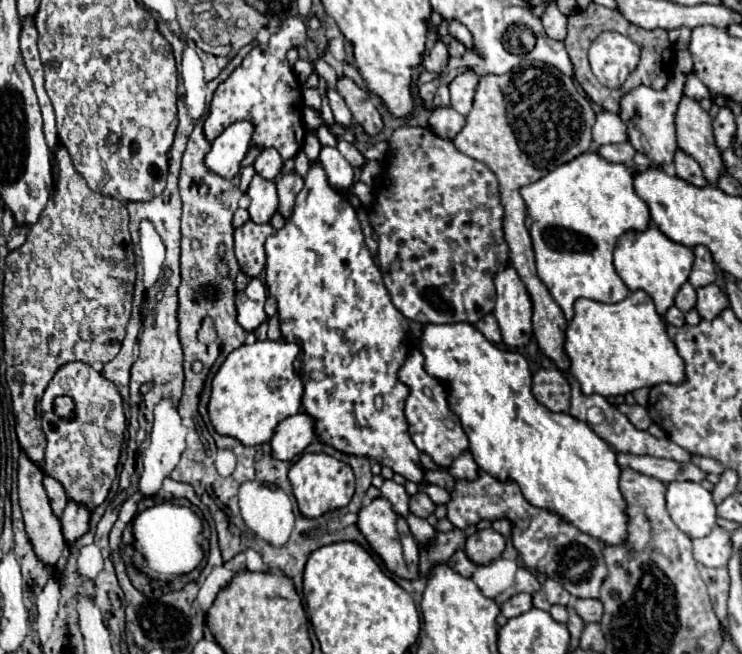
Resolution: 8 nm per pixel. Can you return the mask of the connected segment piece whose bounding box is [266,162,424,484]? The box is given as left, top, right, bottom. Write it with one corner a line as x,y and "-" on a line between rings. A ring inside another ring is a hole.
316,162
314,166
310,166
308,176
304,180
304,188
302,192
296,196
296,206
292,216
286,220
284,228
278,230
274,236
270,236
266,240
266,286
272,298
276,298
278,302
278,318
280,318
280,330
282,330
282,338
286,338
286,342
290,342
290,336
294,336
300,342
302,348
302,370
300,370
300,378
304,384
304,396
302,396
302,410
306,414
310,414
314,418
314,438
322,444
328,444
332,448
336,448
338,452
344,454
352,454
352,456
366,456
376,460
380,466
388,466
392,468
396,474
400,474
406,480
412,480
416,484
424,482
424,474
422,474
422,466
420,466
420,458
418,458
418,448
412,444
412,438
408,434
408,422
404,416
404,400
410,394
410,388
400,382
398,378
398,370
404,364
406,356
408,356
408,334
410,334
410,320
398,312
390,300
390,294
382,282
382,274
380,268
374,264
374,258
364,242
364,232
362,232
362,224
358,220
356,210
352,208
352,204
348,202
348,198
334,190
326,176
324,176
324,168
320,168
320,164

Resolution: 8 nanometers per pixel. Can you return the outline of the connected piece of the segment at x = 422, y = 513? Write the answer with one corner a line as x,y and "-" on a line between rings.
422,490
410,498
410,512
420,518
428,518
434,512
434,508
436,508
434,502

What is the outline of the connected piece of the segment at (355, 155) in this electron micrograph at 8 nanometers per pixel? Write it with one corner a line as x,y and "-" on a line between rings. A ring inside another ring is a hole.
338,140
338,144
336,144
336,148
340,150
340,154
350,162
350,166
354,166
354,168
362,168
368,160
356,150
356,146
352,146
350,142
346,142
346,140

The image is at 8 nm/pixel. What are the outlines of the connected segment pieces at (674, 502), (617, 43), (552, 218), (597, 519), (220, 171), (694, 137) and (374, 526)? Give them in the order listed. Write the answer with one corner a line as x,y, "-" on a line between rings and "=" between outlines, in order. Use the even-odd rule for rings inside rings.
670,482
666,506
674,524
690,538
702,538
716,526
712,494
696,482
=
618,32
600,34
588,54
594,76
608,88
620,88
640,62
640,48
=
586,152
574,158
568,164
558,166
548,176
540,178
534,184
528,184
520,190
528,214
532,218
532,246
536,254
536,270
540,280
546,284
550,296
556,300
556,304
562,308
566,320
572,320
574,316
574,302
578,298
590,298
596,302
608,302
616,304
622,302
630,292
626,284
620,280
620,276
614,270
612,254
616,248
618,238
624,232
636,230
636,228
648,228
650,226
650,212
644,200
640,200
632,186
634,168
626,164
612,164
606,162
596,152
=
468,322
422,326
418,350
424,356
424,370
446,388
448,406
458,416
468,436
470,452
482,470
500,480
516,480
530,504
560,514
582,532
606,544
622,544
626,540
628,516
624,516
624,498
618,488
620,468
614,460
616,452
608,448
608,444
604,444
604,440
600,440
586,422
580,422
564,412
550,412
536,402
530,390
532,374
522,354
500,350
=
236,122
228,126
210,144
208,154
204,156
204,164
208,172
232,180
238,174
240,162
250,148
250,138
252,138
252,124
=
682,96
678,102
676,136
678,136
678,148
700,164
704,178
710,184
718,184
718,178
724,172
724,162
714,142
712,118
690,96
=
374,498
368,506
362,506
358,512
356,526
362,532
362,536
368,540
370,548
382,558
384,566
392,574
406,578
406,580
418,578
418,546
416,546
416,540
410,534
406,520
392,510
392,506
386,498

